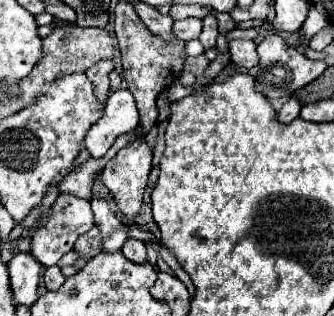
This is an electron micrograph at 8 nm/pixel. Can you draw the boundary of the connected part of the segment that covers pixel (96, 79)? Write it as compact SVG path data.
M108 59L108 61L98 61L96 65L92 65L86 75L90 77L90 81L94 83L96 87L96 97L100 101L106 101L108 99L108 91L110 91L110 85L108 85L108 75L110 71L114 69L114 59Z

